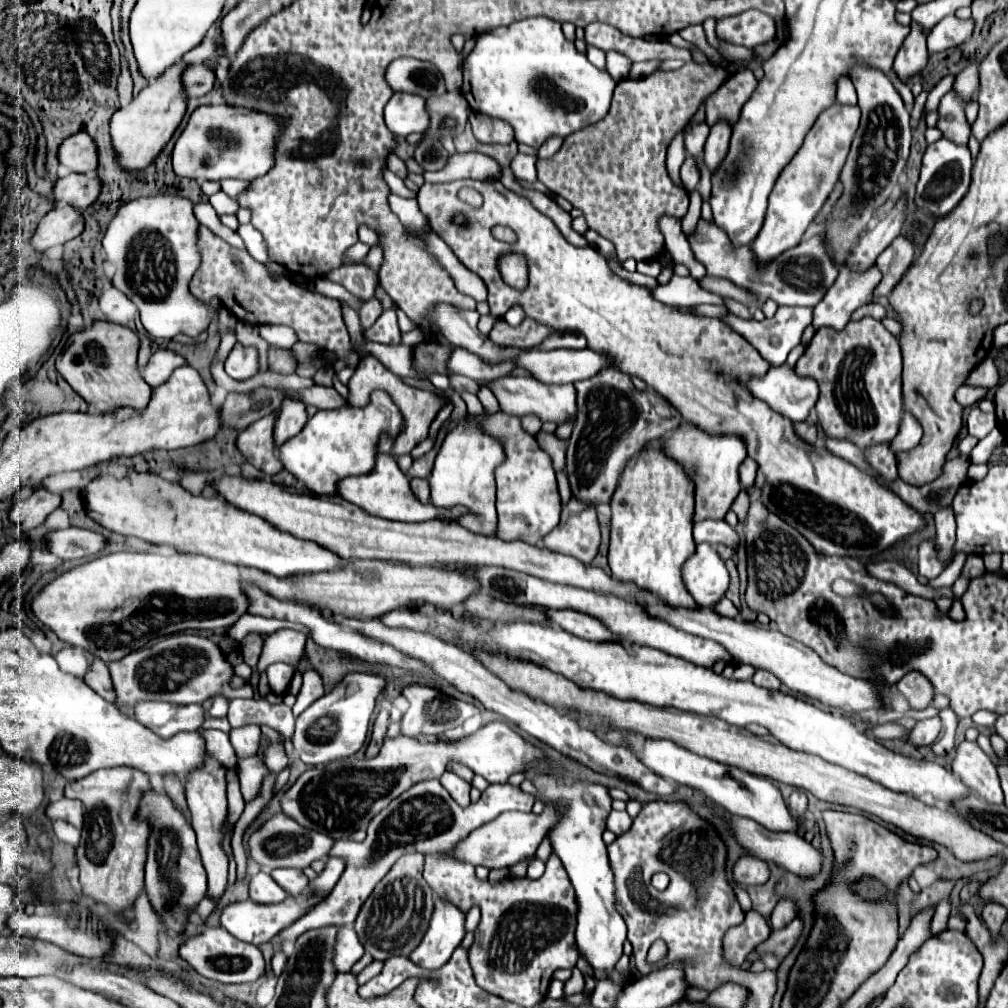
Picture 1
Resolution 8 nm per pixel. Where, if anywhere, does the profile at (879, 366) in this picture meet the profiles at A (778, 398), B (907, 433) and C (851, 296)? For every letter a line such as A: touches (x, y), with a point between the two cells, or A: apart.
A: touches (813, 380)
B: touches (899, 427)
C: touches (833, 329)

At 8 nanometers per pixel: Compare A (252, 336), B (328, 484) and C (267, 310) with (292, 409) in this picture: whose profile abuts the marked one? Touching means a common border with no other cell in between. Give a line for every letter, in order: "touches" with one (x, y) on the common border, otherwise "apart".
A: apart
B: touches (294, 434)
C: apart

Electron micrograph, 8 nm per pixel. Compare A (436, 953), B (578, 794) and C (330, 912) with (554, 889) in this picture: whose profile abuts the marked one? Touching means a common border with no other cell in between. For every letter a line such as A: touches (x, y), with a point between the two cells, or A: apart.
A: touches (451, 902)
B: touches (575, 899)
C: touches (438, 851)

